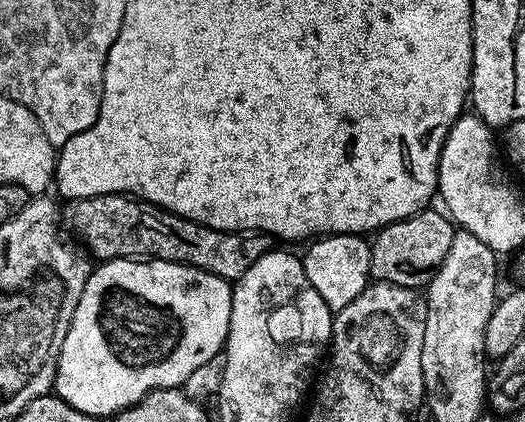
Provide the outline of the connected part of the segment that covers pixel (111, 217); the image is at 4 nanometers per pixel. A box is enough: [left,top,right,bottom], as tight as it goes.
[60,195,272,281]

